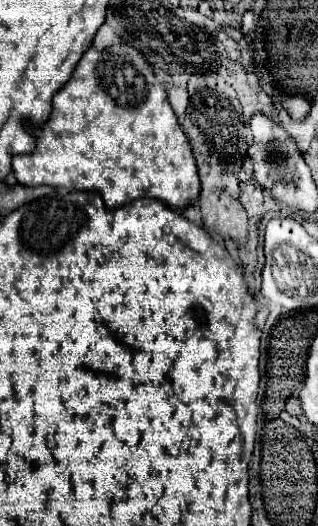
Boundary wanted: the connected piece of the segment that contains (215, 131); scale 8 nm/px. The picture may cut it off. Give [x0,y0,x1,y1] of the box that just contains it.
[182,75,248,243]

